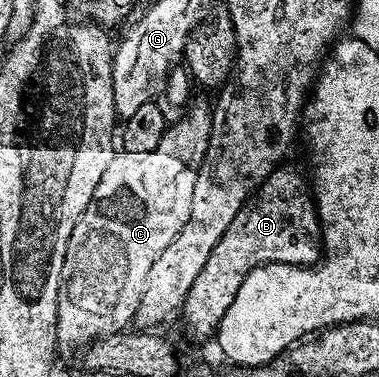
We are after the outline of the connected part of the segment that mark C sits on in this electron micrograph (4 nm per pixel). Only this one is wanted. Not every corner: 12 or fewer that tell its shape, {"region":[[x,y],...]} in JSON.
{"region":[[192,103],[120,151],[73,226],[55,335],[124,331],[211,137]]}

